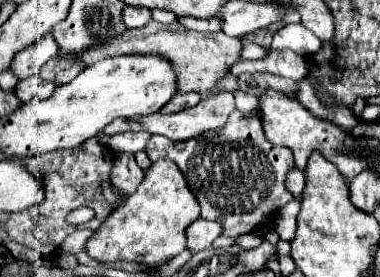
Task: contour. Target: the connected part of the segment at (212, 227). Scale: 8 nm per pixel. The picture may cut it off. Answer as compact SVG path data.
M196 219L188 229L186 229L186 239L188 247L192 251L202 251L212 245L216 237L222 235L222 225L216 221L206 221L206 219Z

